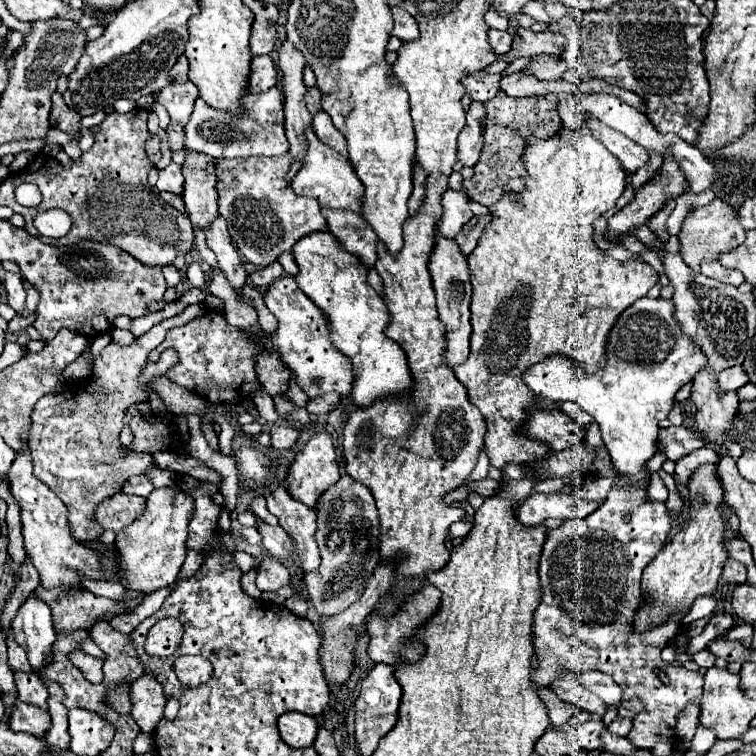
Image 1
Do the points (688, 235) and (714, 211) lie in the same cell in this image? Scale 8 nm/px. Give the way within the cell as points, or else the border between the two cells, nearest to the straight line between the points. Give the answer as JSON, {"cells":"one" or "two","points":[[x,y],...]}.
{"cells":"one","points":[[703,225]]}

